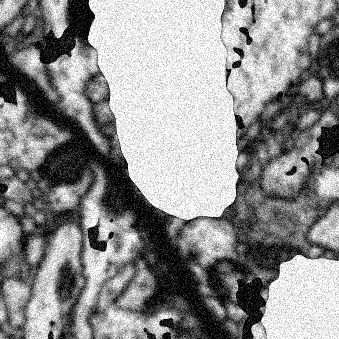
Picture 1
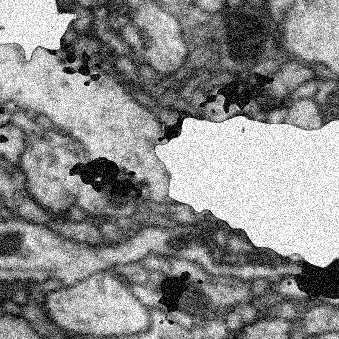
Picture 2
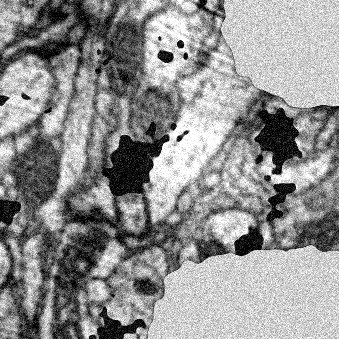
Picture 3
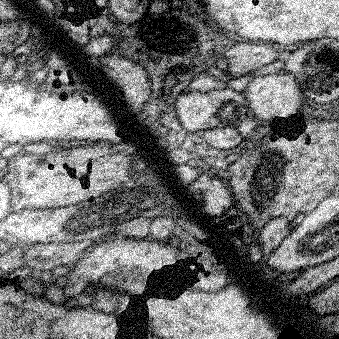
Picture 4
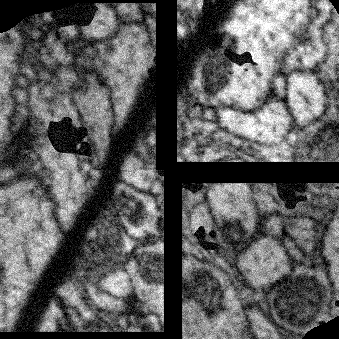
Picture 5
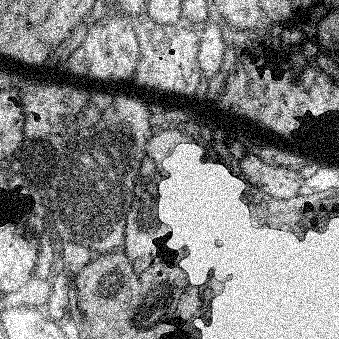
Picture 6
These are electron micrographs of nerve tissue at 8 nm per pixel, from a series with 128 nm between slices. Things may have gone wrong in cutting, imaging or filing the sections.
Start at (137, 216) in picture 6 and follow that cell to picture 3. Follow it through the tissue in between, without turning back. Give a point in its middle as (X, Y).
(134, 215)

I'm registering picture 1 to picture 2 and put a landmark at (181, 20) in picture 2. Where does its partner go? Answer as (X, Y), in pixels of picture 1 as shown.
(304, 208)

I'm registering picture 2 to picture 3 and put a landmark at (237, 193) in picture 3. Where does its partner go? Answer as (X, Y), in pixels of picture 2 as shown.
(192, 106)

